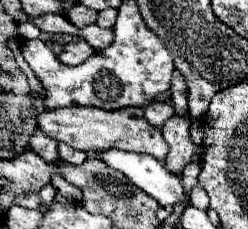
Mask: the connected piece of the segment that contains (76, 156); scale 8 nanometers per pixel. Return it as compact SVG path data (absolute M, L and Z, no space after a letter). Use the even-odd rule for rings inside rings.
M60 143L60 147L58 147L58 155L60 155L60 159L64 159L64 161L68 161L68 163L74 163L74 165L84 163L84 159L86 159L86 153L76 151L76 149L72 149L72 147L68 147L68 145L62 145L62 143Z

